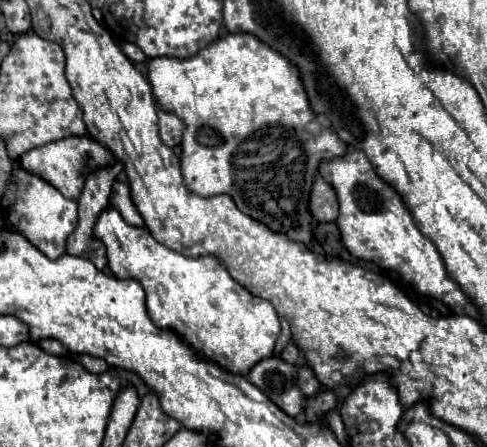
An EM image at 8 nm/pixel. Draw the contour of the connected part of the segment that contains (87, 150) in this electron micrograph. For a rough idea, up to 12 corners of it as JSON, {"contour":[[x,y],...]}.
{"contour":[[69,136],[37,146],[21,166],[65,198],[113,154],[93,138]]}

